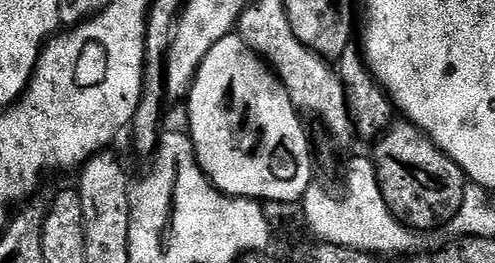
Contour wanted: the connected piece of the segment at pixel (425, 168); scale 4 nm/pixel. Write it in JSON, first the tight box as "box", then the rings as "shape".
{"box":[372,118,468,234],"shape":[[[398,118],[395,119],[390,131],[381,137],[373,148],[372,159],[378,175],[380,194],[384,194],[384,202],[388,206],[388,210],[392,210],[392,214],[399,222],[406,225],[407,228],[427,234],[426,232],[432,231],[433,228],[445,229],[450,220],[456,218],[468,187],[466,175],[460,166],[456,166],[456,162],[452,162],[452,158],[448,158],[448,154],[441,152],[430,141],[430,137],[425,132],[421,132],[409,120]]]}

